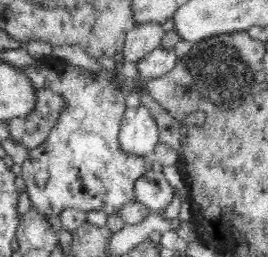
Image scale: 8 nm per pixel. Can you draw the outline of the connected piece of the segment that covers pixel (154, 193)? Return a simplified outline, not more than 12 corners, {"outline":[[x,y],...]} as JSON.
{"outline":[[151,169],[135,182],[136,202],[161,214],[174,191]]}

